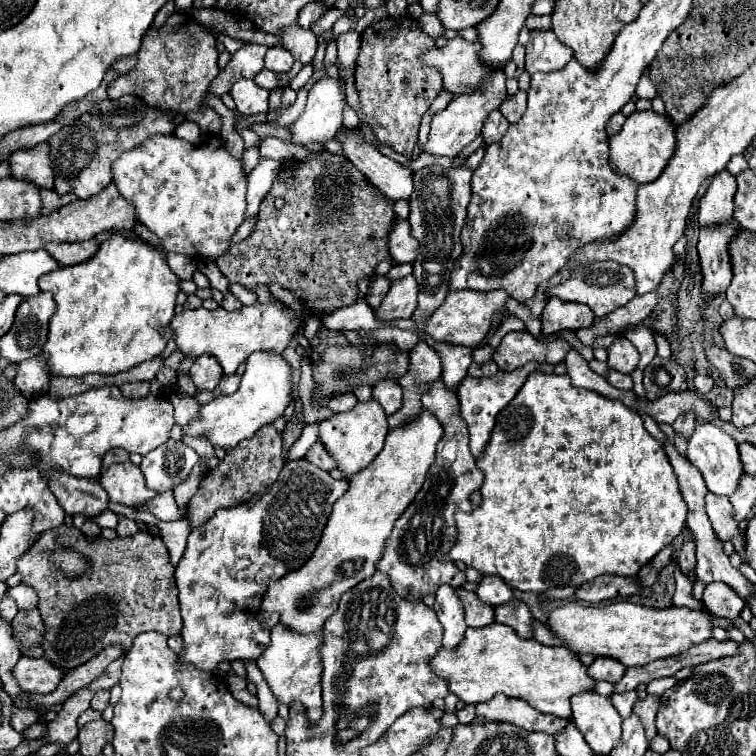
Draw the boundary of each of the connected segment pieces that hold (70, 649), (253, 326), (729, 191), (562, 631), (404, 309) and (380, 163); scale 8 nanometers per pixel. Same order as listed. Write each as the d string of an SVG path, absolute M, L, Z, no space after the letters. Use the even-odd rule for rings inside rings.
M61 525L55 529L49 529L41 533L39 541L29 549L19 561L17 561L17 571L23 575L23 583L31 585L37 595L39 595L39 613L45 623L45 639L43 639L43 651L45 659L57 665L63 671L75 669L83 665L85 661L93 659L101 649L109 645L121 645L123 653L131 649L133 639L139 633L145 631L157 631L167 637L177 635L181 631L181 615L179 615L179 601L177 601L177 587L173 579L175 567L169 561L169 551L165 549L165 543L161 537L151 535L151 533L137 533L133 537L117 537L113 541L107 539L97 539L95 543L87 541L77 527ZM63 541L73 541L73 551L81 553L83 559L87 561L87 571L85 575L79 577L67 577L59 567L51 565L51 555L53 549L61 549Z
M273 299L267 303L255 301L253 305L237 311L225 311L223 307L217 307L215 311L207 311L205 307L193 311L185 309L183 313L173 317L171 327L177 349L183 355L193 355L193 357L199 357L203 353L215 355L223 371L231 375L237 371L241 361L245 361L255 351L273 351L273 353L285 351L291 339L299 333L301 321L295 317L293 309Z
M721 171L713 177L707 193L699 203L699 227L717 227L733 221L733 193L737 189L735 177Z
M629 601L601 605L595 609L581 607L577 603L567 603L563 607L557 607L549 615L549 627L577 655L581 653L593 653L597 657L603 655L621 661L625 667L643 667L657 659L687 653L689 647L713 637L711 617L703 609L689 609L677 605L653 609Z
M413 275L393 281L379 311L375 313L377 319L383 323L395 321L395 319L411 319L417 307L417 293L419 293L419 287Z
M347 129L339 135L339 143L343 147L343 155L359 167L363 173L369 171L369 181L377 185L377 189L389 199L409 199L413 191L411 171L395 163L393 159L381 155L363 135L363 131Z

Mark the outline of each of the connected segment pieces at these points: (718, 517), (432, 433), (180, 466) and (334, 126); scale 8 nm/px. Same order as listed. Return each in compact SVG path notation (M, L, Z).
M707 493L707 515L709 521L721 541L731 541L735 551L741 555L741 559L747 563L745 557L745 535L739 531L737 521L733 521L733 507L727 497L717 497L713 493Z
M423 411L407 425L387 435L385 447L375 461L355 473L349 479L349 489L335 501L313 557L301 569L269 583L259 607L259 621L267 621L271 613L279 613L279 623L295 633L315 633L325 625L337 611L341 595L375 573L375 565L385 551L393 523L419 493L435 461L435 445L441 435L443 427L429 411Z
M169 439L165 445L143 457L141 471L147 479L147 487L163 493L185 481L197 461L199 455L181 439Z
M323 77L317 81L309 91L303 115L289 127L293 143L305 145L333 139L341 129L345 105L347 101L339 77Z

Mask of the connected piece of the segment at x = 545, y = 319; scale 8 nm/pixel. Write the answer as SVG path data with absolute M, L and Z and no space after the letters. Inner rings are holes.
M551 297L541 313L541 323L543 323L543 333L551 335L563 329L577 331L585 329L593 323L595 315L587 305L581 303L565 303L557 297Z

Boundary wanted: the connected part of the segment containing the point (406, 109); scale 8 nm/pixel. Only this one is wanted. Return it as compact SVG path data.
M383 17L361 33L361 51L355 67L355 89L359 93L359 117L371 127L381 145L397 153L411 153L423 113L443 89L441 73L421 65L421 53L435 49L435 39L421 31L419 21L403 17Z

